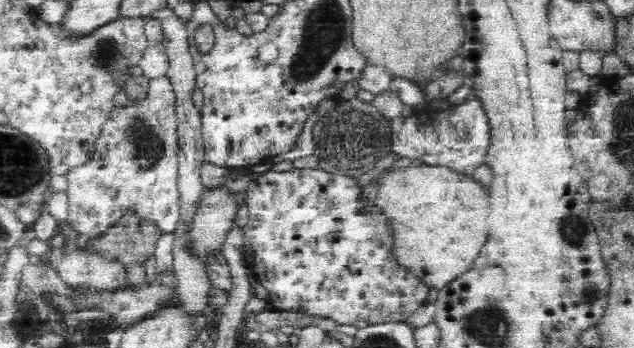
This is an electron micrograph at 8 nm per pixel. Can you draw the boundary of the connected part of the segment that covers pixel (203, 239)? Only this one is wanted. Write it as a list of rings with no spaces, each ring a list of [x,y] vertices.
[[[207,189],[193,220],[193,251],[203,258],[206,251],[222,248],[226,233],[237,218],[237,203],[233,194],[222,189]]]

